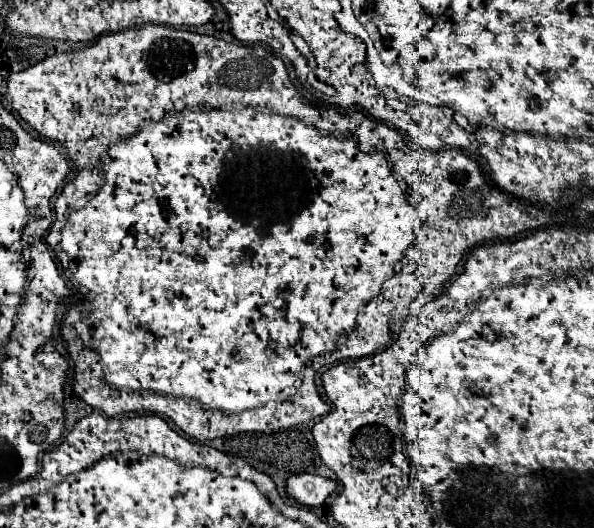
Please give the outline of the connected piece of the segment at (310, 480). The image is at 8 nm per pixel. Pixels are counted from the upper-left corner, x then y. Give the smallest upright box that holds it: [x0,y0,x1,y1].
[286,473,336,507]

